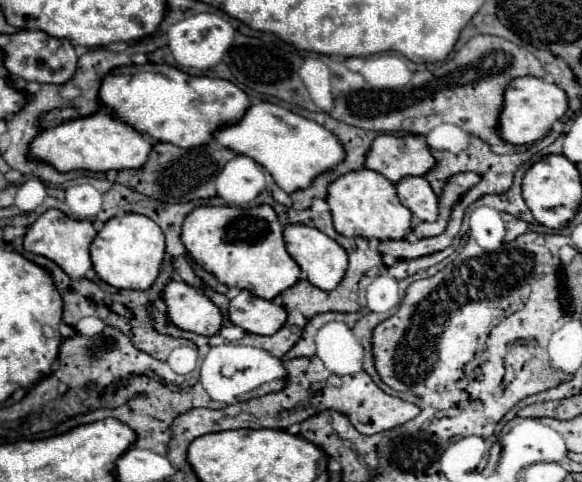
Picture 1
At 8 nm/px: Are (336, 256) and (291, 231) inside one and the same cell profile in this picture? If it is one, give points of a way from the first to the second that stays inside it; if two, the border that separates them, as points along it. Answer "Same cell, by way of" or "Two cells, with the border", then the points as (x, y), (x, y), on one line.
Same cell, by way of (335, 253)

